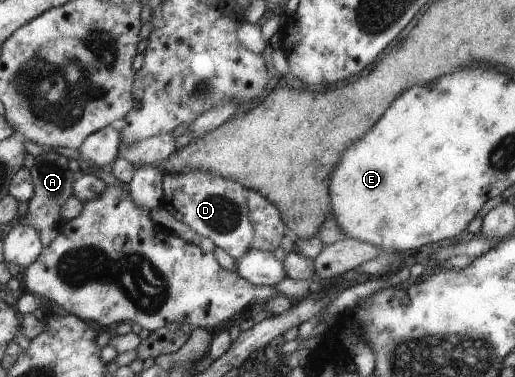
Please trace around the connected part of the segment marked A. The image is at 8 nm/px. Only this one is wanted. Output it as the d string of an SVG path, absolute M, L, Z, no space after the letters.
M44 148L46 152L35 158L35 164L31 169L32 193L28 200L28 208L24 214L17 218L17 222L34 227L41 237L42 247L48 246L59 233L60 224L64 220L62 216L62 208L70 197L74 196L75 181L84 173L82 170L78 172L69 169L69 159L50 152L50 148Z

